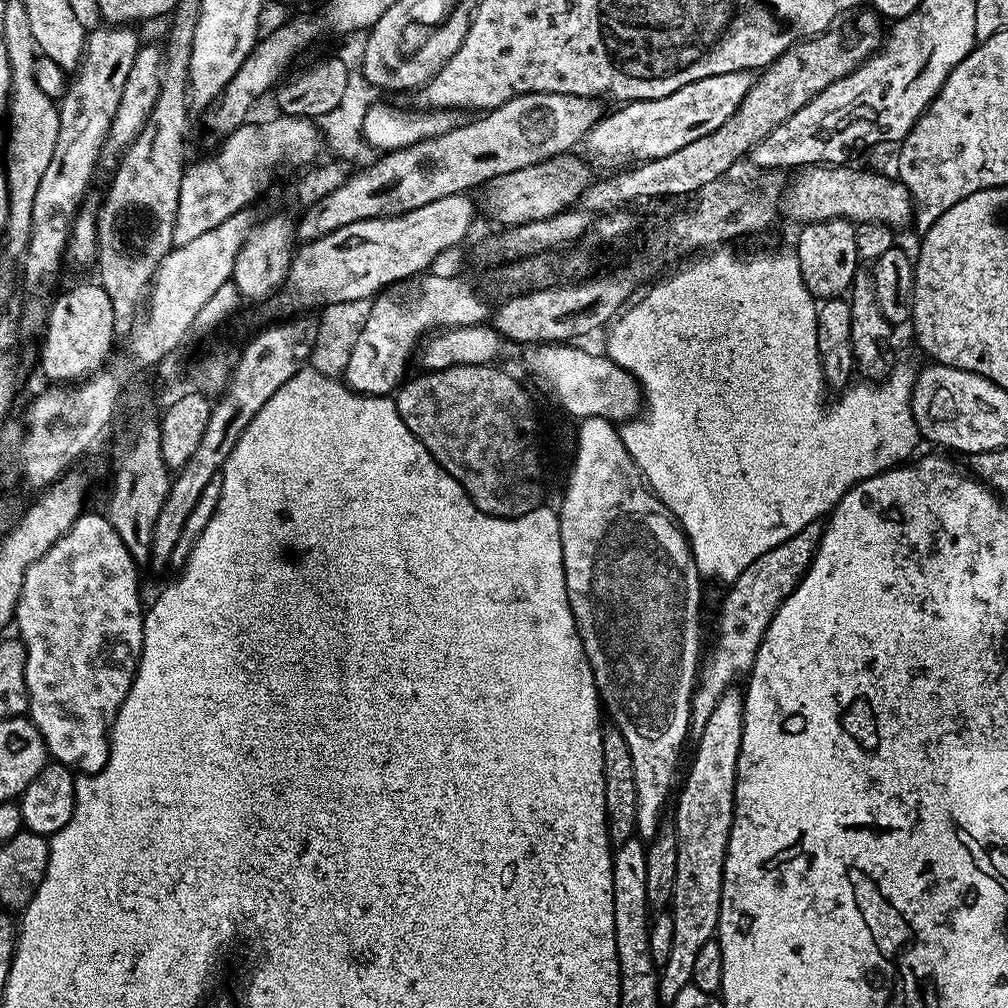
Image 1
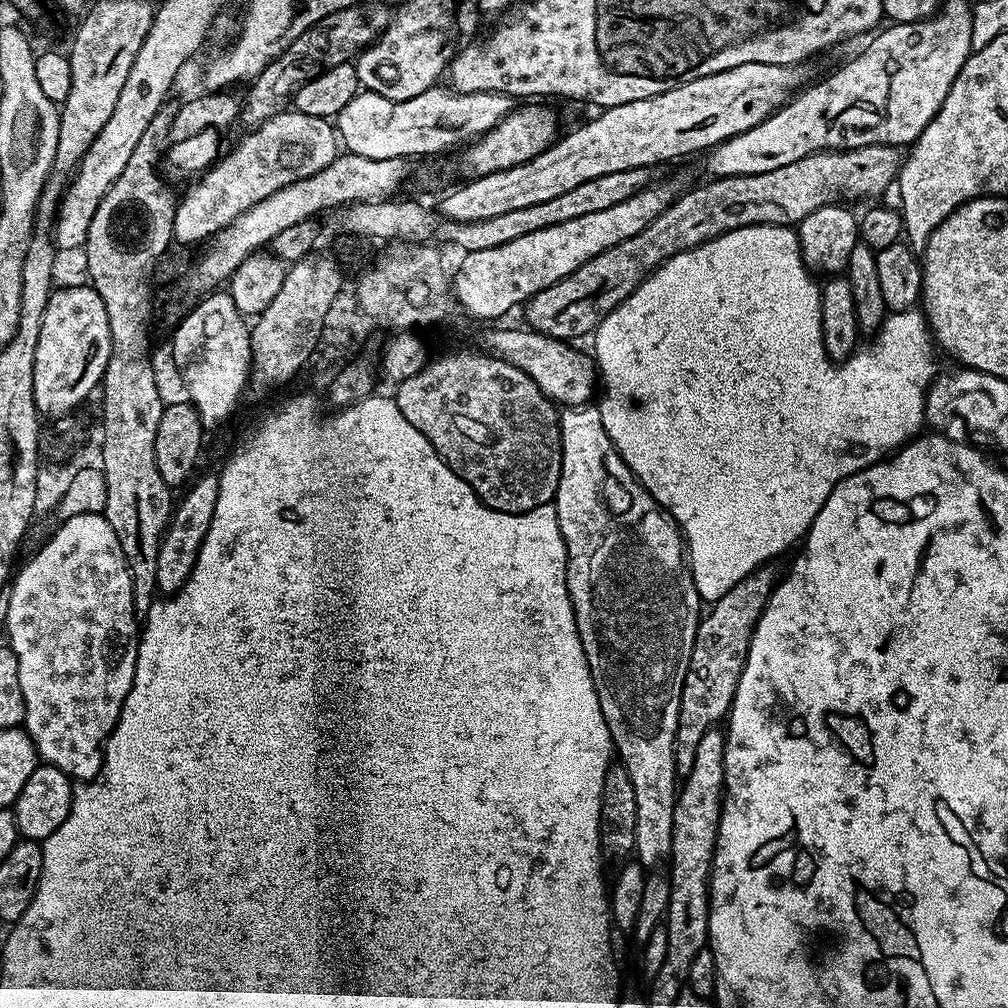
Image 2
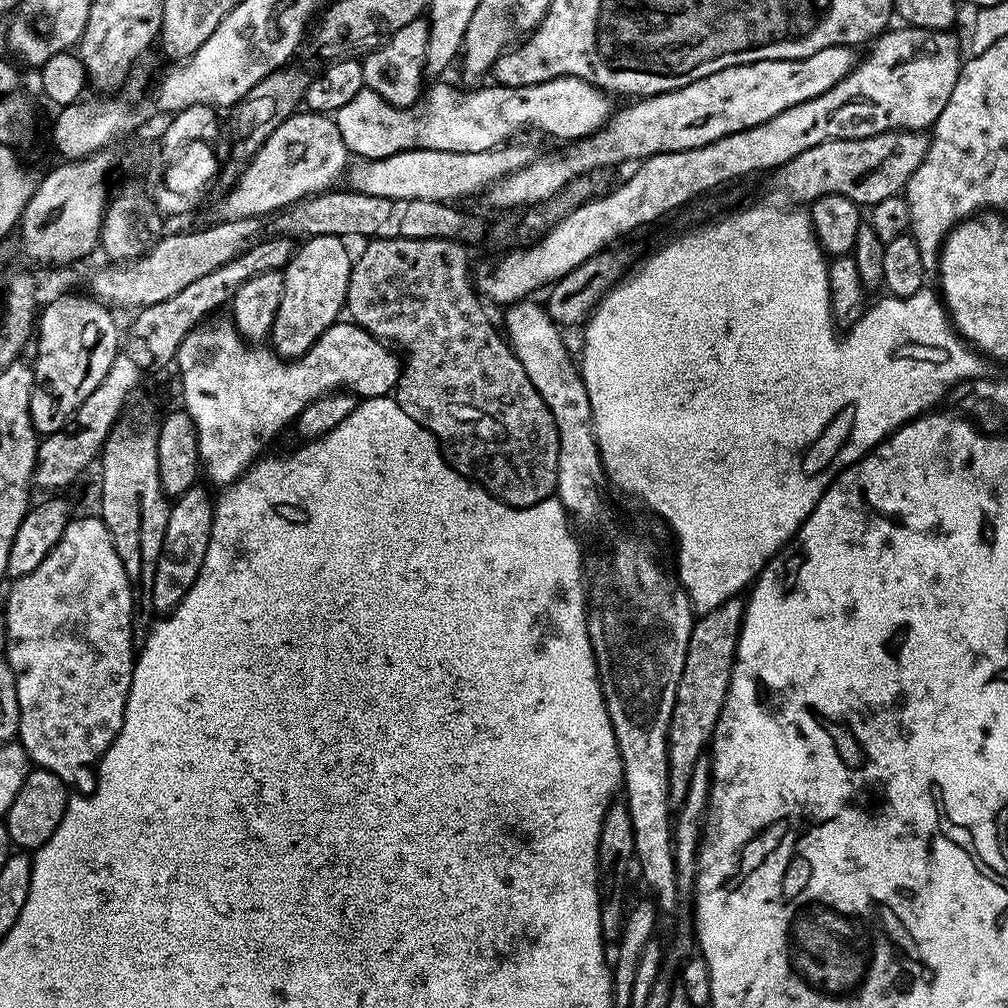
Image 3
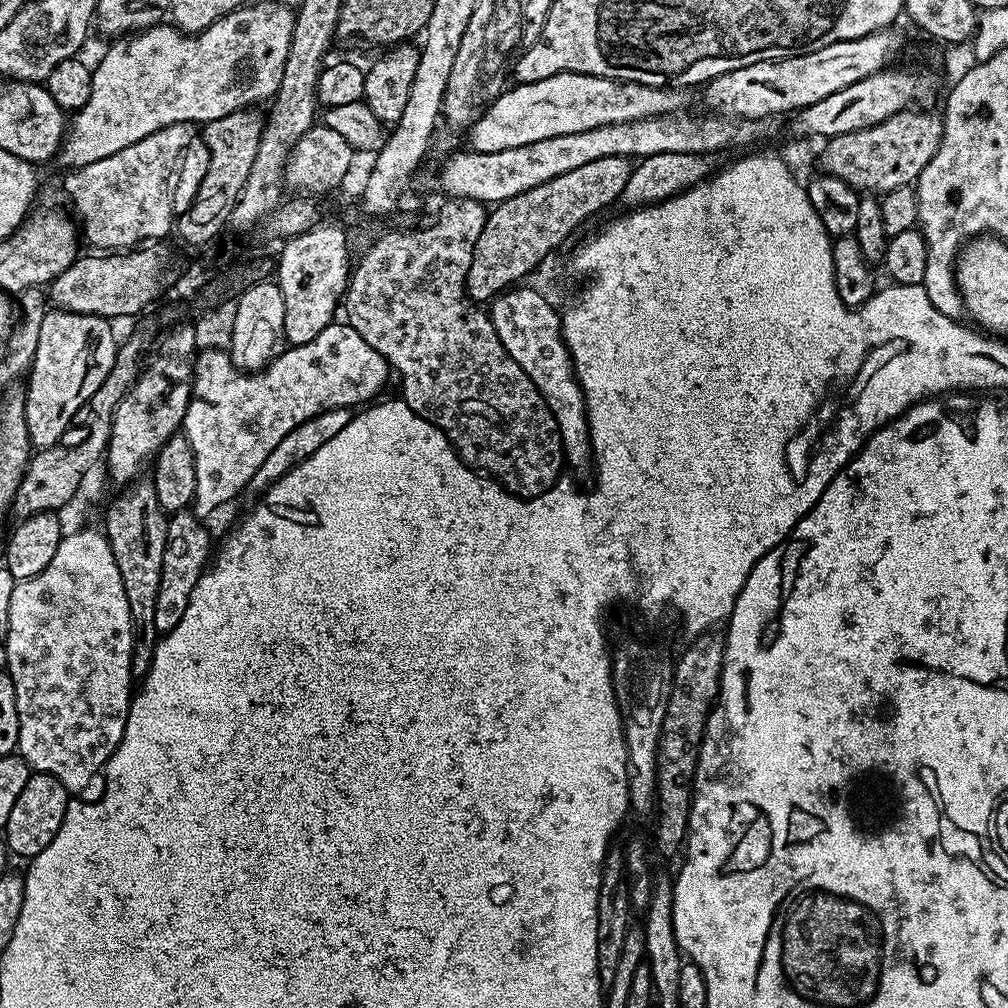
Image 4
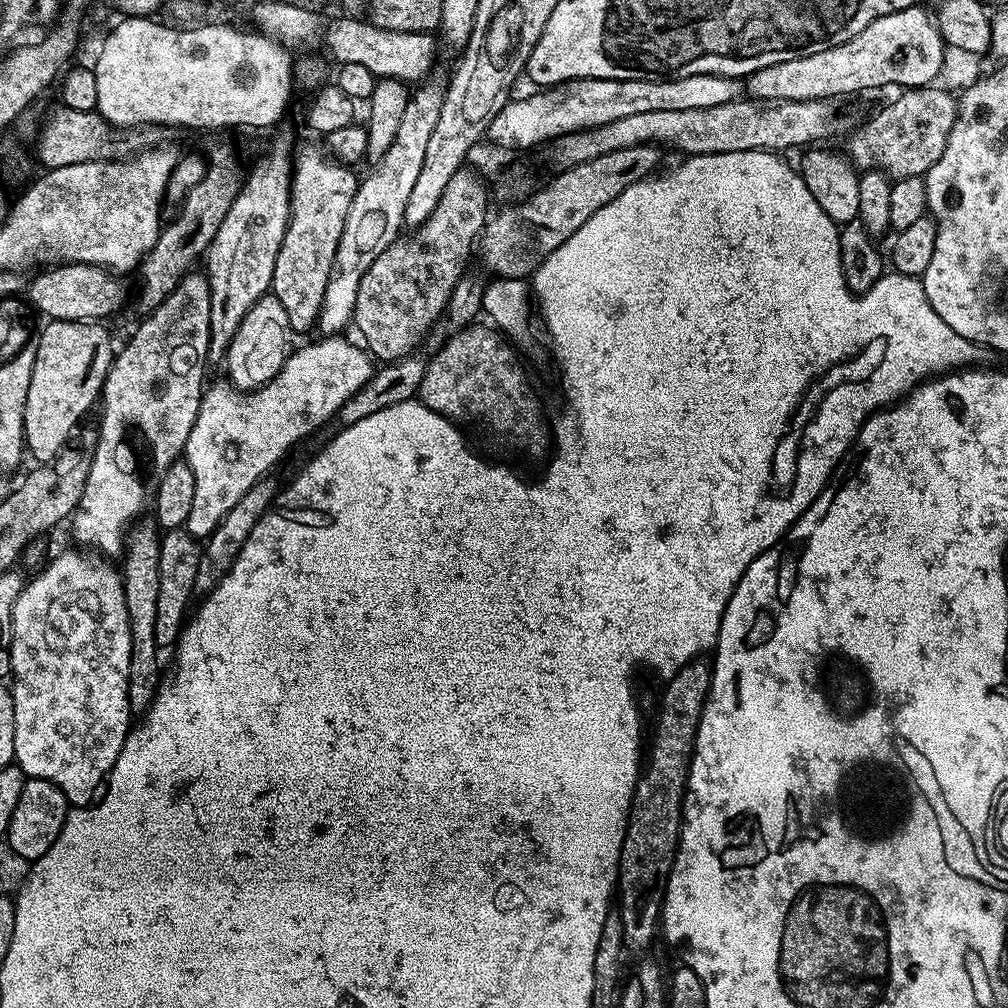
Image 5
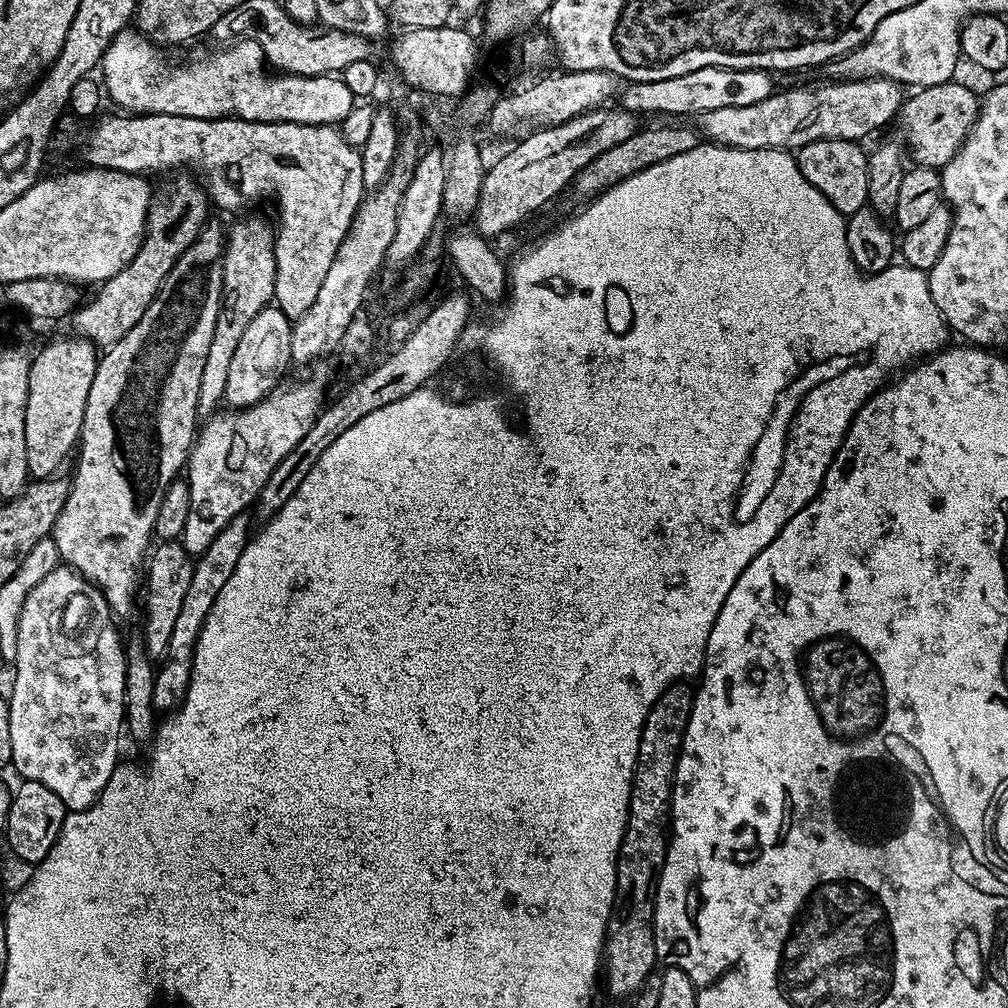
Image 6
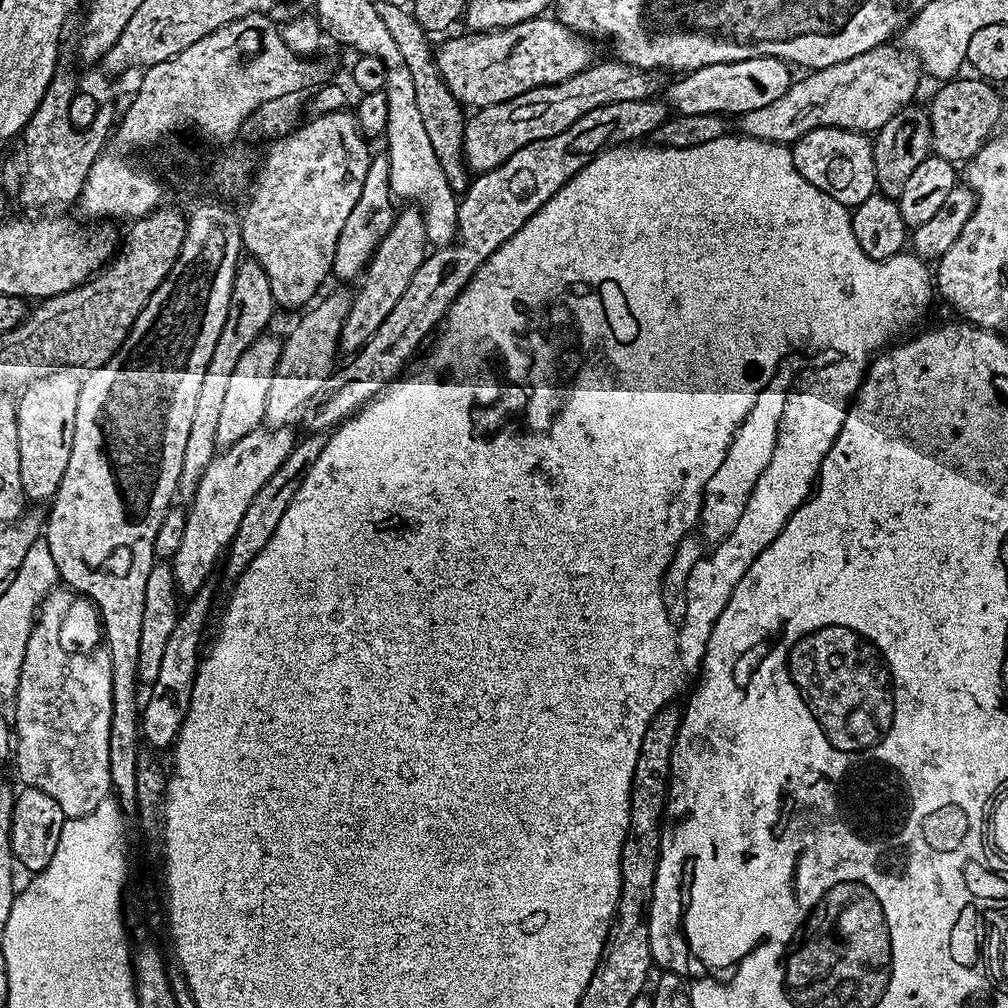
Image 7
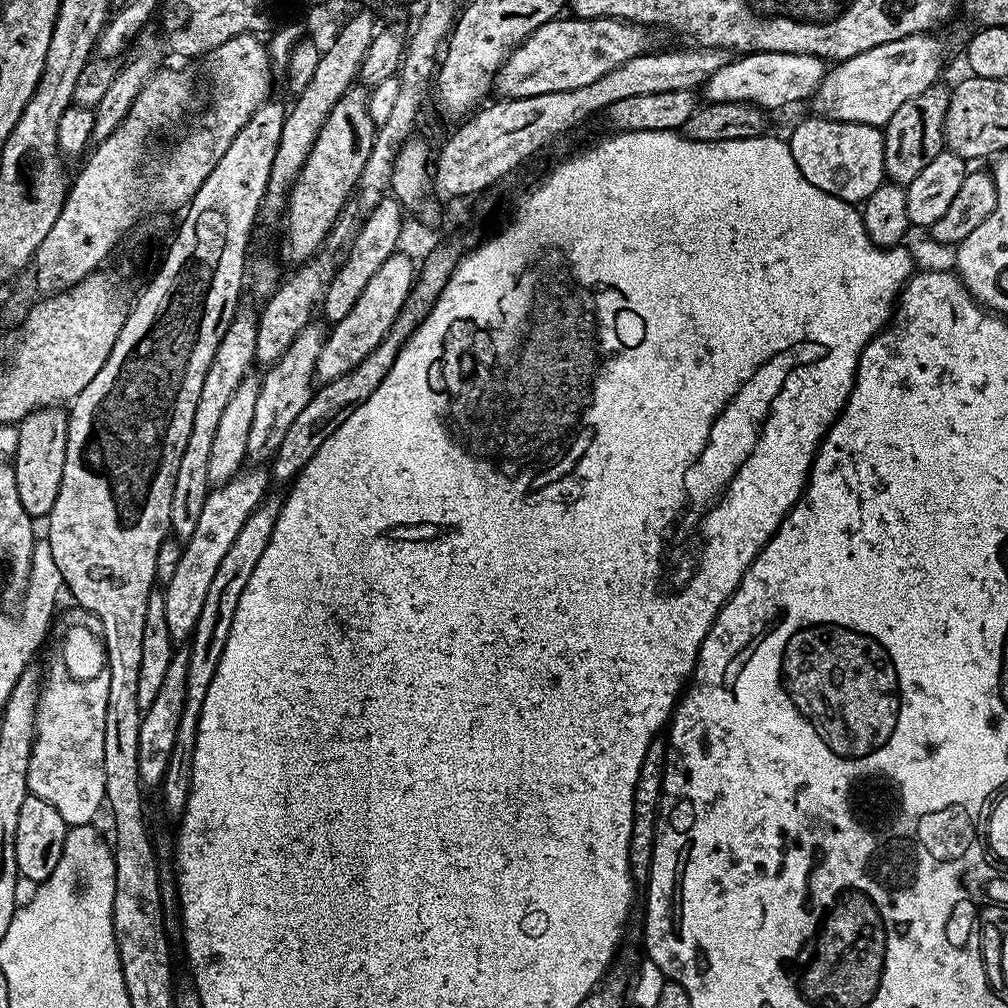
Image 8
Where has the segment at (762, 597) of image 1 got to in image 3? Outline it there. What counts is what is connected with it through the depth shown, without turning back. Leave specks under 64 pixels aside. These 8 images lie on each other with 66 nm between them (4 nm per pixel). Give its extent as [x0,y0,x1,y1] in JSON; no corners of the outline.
[668,599,744,806]

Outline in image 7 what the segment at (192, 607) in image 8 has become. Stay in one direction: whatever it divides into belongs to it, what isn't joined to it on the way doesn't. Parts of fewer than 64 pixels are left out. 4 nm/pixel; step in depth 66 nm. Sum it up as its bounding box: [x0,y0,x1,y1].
[170,426,294,598]

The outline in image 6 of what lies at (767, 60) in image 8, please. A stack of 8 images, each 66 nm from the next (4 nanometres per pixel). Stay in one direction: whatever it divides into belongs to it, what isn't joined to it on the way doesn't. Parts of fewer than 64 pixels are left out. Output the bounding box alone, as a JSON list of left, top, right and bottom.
[622,68,774,116]

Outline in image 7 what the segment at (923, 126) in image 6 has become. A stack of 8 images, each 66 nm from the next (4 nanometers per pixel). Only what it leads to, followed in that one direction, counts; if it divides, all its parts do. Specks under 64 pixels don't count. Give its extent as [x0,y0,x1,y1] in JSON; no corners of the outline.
[930,78,1000,162]

